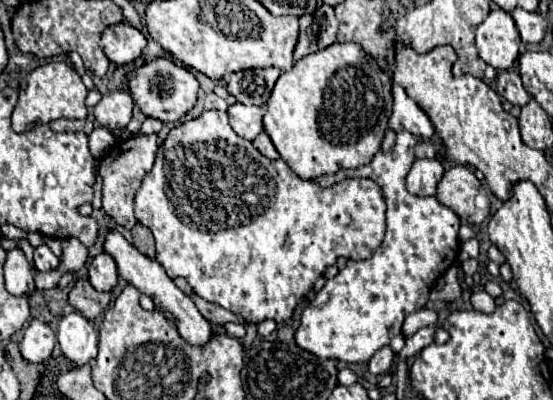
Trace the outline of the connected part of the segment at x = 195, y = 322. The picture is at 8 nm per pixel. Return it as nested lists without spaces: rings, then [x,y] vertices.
[[[110,232],[106,236],[106,242],[104,242],[104,250],[116,260],[116,266],[118,266],[118,272],[124,280],[128,280],[132,286],[136,286],[142,294],[146,296],[152,296],[154,304],[156,304],[156,310],[164,312],[168,320],[176,322],[178,326],[178,332],[180,336],[190,342],[190,344],[206,344],[212,336],[212,326],[210,322],[198,312],[198,308],[194,306],[194,302],[172,282],[172,278],[168,278],[166,270],[156,262],[156,260],[150,260],[148,256],[144,256],[142,252],[138,252],[132,244],[126,242],[126,238],[120,234],[120,232]]]

